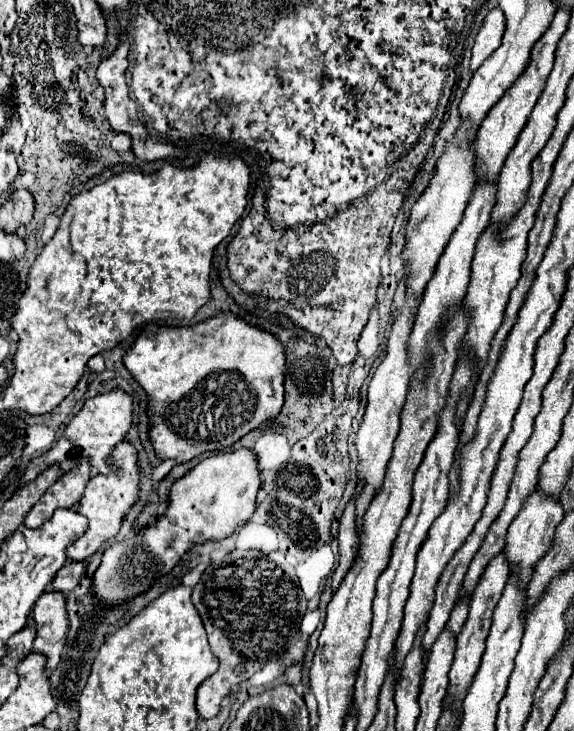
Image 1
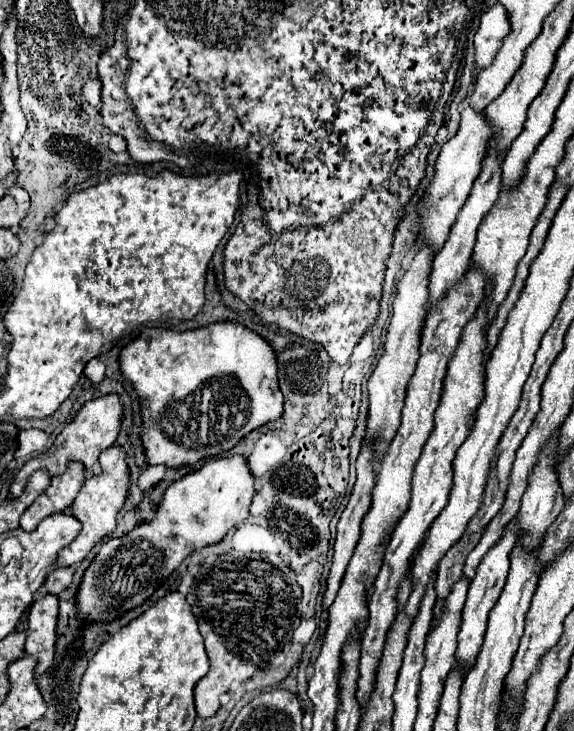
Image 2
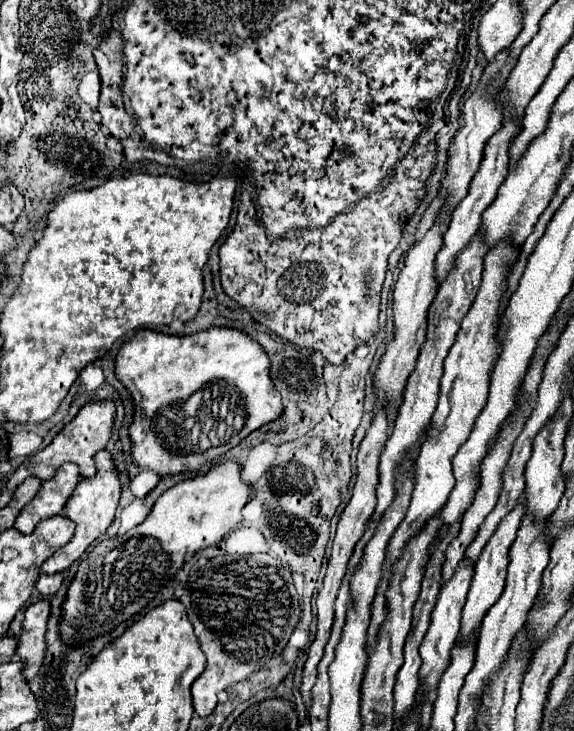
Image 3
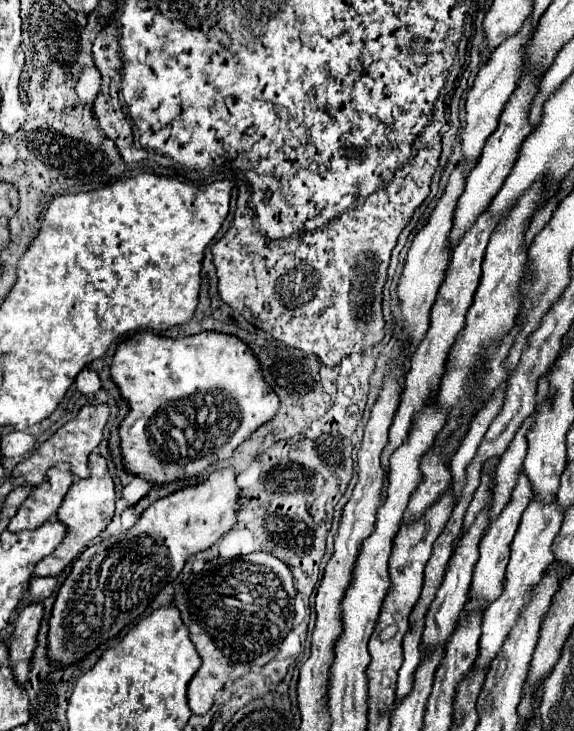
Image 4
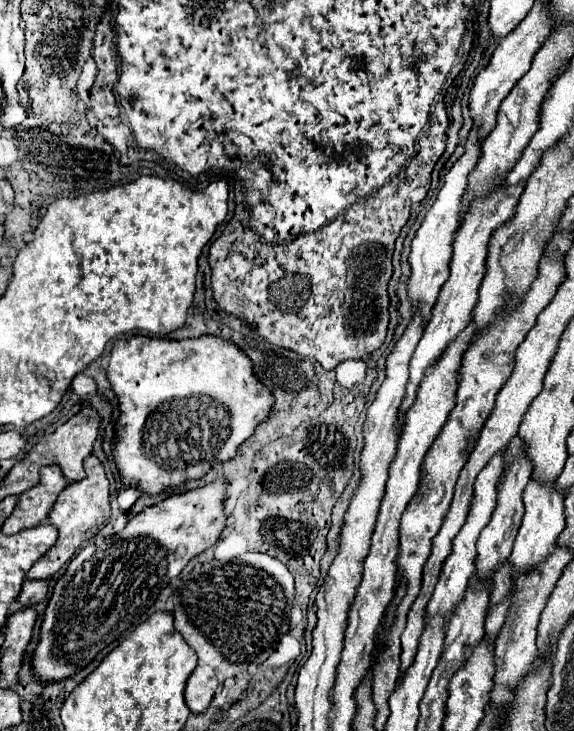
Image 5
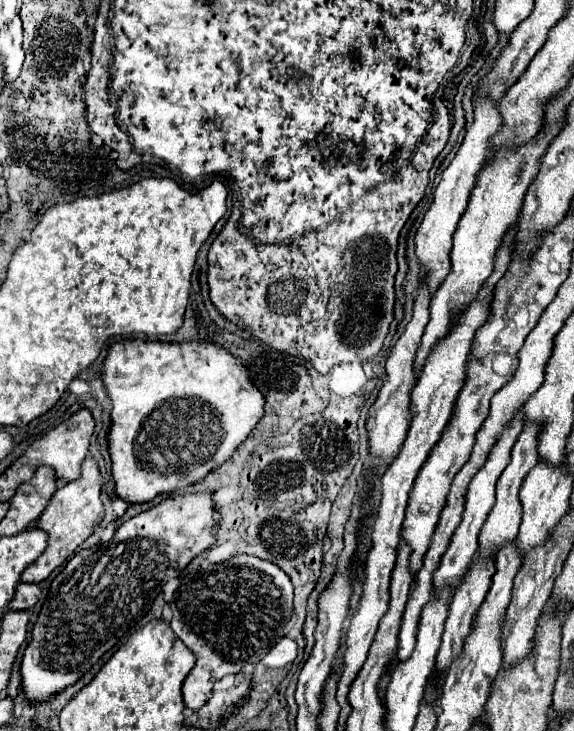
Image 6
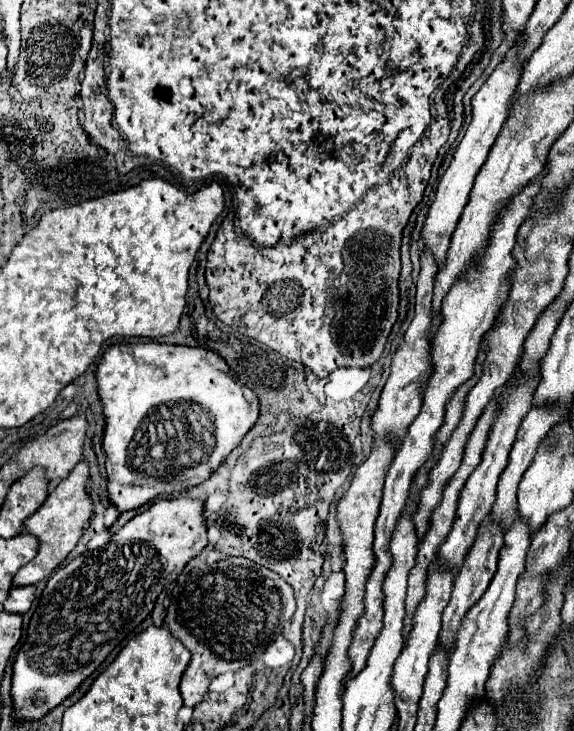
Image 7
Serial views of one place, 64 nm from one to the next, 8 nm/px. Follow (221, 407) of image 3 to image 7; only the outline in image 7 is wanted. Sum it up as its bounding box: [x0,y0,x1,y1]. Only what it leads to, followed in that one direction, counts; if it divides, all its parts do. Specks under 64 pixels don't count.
[96,342,260,512]

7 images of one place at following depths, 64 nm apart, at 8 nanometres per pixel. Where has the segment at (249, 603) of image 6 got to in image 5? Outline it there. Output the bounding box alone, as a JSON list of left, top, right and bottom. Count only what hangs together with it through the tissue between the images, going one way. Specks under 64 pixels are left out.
[172,552,294,714]

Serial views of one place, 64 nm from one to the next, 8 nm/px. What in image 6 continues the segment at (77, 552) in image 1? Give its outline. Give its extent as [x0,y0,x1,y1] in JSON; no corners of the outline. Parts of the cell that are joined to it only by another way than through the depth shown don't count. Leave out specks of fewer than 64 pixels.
[20,456,104,582]

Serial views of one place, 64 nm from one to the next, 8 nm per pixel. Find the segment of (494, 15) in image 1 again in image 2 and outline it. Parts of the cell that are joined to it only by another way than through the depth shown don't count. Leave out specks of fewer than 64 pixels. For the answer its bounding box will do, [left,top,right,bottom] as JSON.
[474,4,508,72]

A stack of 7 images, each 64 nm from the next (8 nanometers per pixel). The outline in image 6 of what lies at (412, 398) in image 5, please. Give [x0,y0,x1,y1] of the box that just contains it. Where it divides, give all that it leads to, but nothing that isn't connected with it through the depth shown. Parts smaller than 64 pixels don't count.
[414,144,548,376]

